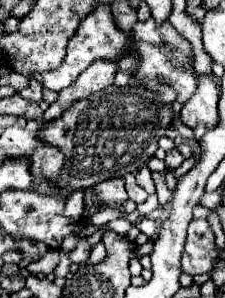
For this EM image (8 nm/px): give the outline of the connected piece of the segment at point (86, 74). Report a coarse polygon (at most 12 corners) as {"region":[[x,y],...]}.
{"region":[[96,59],[44,113],[44,121],[76,99],[112,85],[116,59]]}

